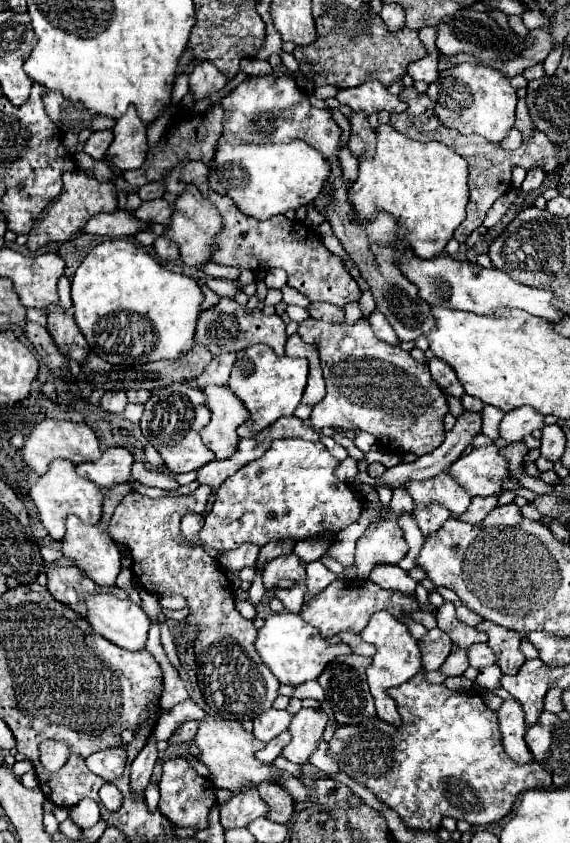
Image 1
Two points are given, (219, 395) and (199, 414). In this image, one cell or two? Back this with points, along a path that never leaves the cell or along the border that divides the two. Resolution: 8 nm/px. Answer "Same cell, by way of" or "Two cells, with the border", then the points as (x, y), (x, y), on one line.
Two cells, with the border (203, 389), (204, 394), (206, 394), (206, 406), (210, 409), (211, 418), (210, 422), (202, 428), (200, 436), (202, 442), (211, 452)

